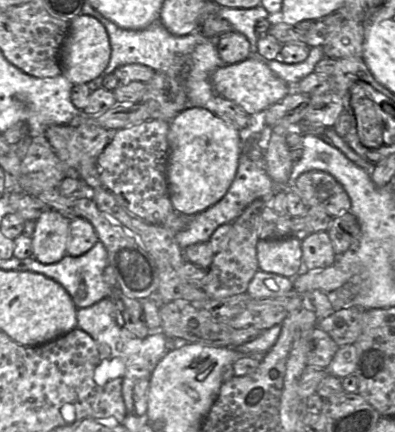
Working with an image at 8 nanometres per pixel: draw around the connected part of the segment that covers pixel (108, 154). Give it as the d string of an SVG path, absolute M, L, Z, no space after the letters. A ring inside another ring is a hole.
M153 119L116 130L96 159L104 188L124 208L153 225L163 225L167 217L176 212L170 201L166 179L169 128L170 122Z

